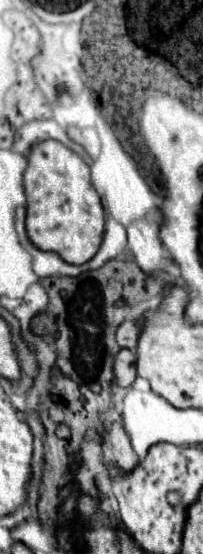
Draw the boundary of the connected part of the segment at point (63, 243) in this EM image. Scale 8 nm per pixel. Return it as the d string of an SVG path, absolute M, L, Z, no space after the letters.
M52 139L34 145L28 153L24 191L28 201L26 231L38 249L54 251L72 265L84 265L98 253L106 223L104 207L90 181L90 167L80 155Z

